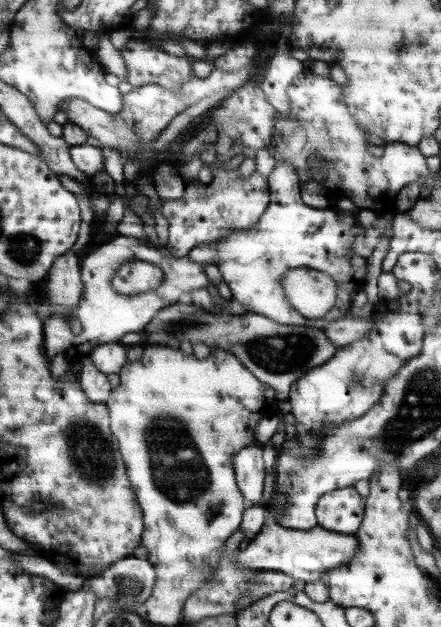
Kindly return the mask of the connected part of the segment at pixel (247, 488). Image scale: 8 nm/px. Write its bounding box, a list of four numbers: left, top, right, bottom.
[234,444,264,505]

